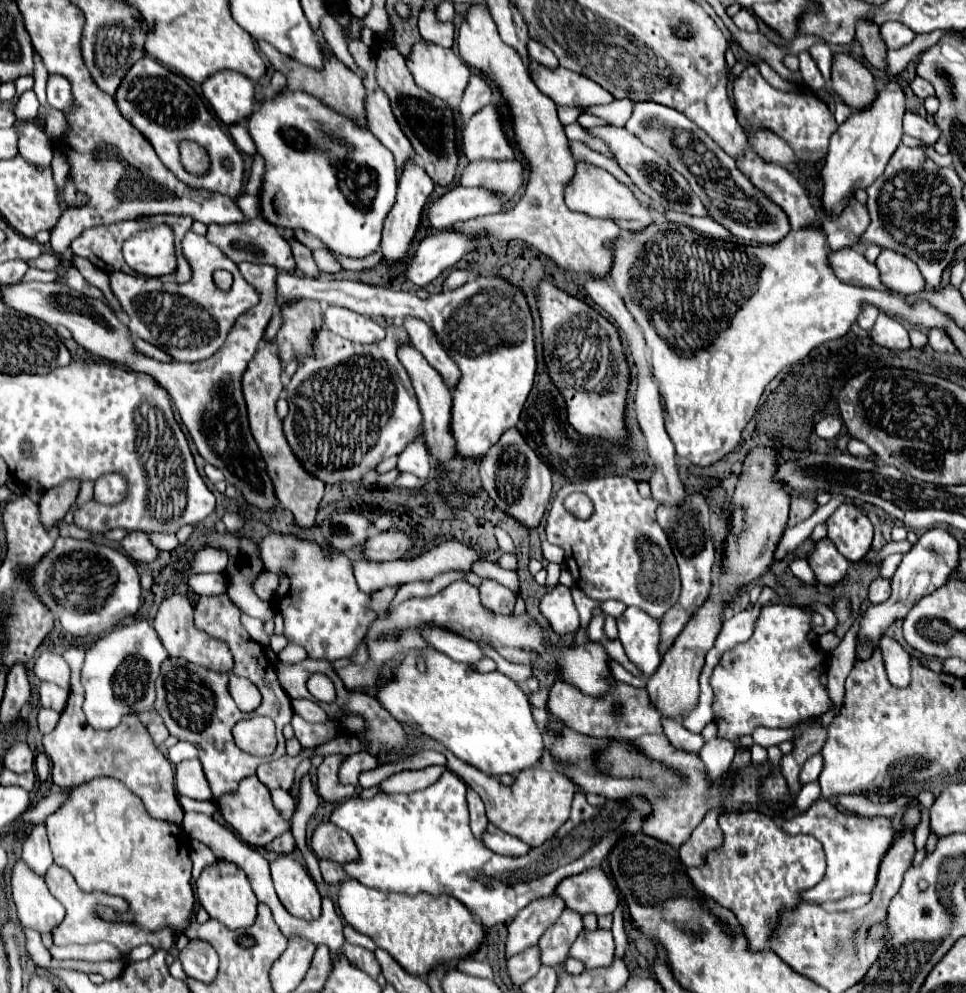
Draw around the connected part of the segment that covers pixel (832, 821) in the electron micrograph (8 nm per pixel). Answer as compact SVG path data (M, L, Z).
M819 799L815 801L803 815L797 815L791 821L783 823L785 833L797 835L807 833L821 841L825 855L827 855L827 873L821 883L817 883L813 889L807 889L801 893L801 901L809 903L825 903L825 901L839 901L843 897L855 895L855 893L871 893L877 881L877 869L881 863L881 857L893 843L895 831L891 827L891 821L887 817L853 817L837 811L831 803Z

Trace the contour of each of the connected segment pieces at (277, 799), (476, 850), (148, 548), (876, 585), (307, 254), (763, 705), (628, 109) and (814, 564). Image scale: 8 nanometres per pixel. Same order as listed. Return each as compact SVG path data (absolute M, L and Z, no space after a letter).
M275 789L275 791L271 793L271 797L273 797L273 803L277 805L279 813L281 813L287 821L291 821L293 811L295 811L295 801L291 799L291 795L289 795L287 791L283 791L283 789Z
M445 771L437 783L421 791L407 795L377 793L371 799L347 799L333 811L331 821L353 837L361 861L343 865L345 873L363 885L385 893L427 891L439 895L449 891L449 895L455 895L465 907L471 907L485 927L495 927L511 921L525 905L529 905L529 901L549 897L561 879L599 867L617 843L621 831L641 831L641 817L651 813L651 805L645 799L633 797L629 803L607 803L599 809L599 815L595 809L591 815L593 819L589 821L589 811L583 809L585 793L577 791L571 817L559 833L551 841L545 841L545 845L535 847L529 855L511 859L491 853L473 837L465 797L467 785L461 777Z
M129 533L123 541L121 541L123 551L137 563L151 563L157 559L159 551L157 547L151 543L151 539L145 533Z
M875 579L871 585L869 585L869 599L871 603L883 603L889 599L889 593L891 593L891 587L889 587L889 579Z
M287 241L293 249L293 257L295 257L295 263L297 263L297 269L303 273L303 275L309 275L309 277L319 277L319 269L311 257L311 251L299 243L299 241Z
M765 605L755 621L755 631L751 639L745 645L737 645L735 649L727 651L711 675L711 687L715 693L713 701L713 715L715 723L719 727L719 737L735 739L743 735L751 735L755 727L791 727L799 721L805 721L809 717L821 717L827 711L835 711L839 715L839 709L829 697L827 685L821 683L821 677L827 673L827 651L821 649L817 643L807 639L809 627L809 615L803 613L797 605Z
M615 99L609 105L591 105L591 107L585 107L583 111L607 121L609 125L623 127L627 123L627 119L633 115L633 105L635 105L635 101L631 101L631 99Z
M825 537L811 551L809 565L815 571L817 581L823 585L829 585L829 583L845 577L849 562L843 555L839 555L839 551L833 543Z

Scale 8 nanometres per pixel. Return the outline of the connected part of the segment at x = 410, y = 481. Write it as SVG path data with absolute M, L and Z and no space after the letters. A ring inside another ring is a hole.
M401 473L395 481L397 487L423 487L427 483L427 479L417 479L415 475L411 473Z

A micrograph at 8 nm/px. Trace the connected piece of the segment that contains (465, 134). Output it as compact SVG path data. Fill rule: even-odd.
M493 105L477 111L461 131L461 151L469 161L505 161L513 159L513 147L509 145L499 113Z

